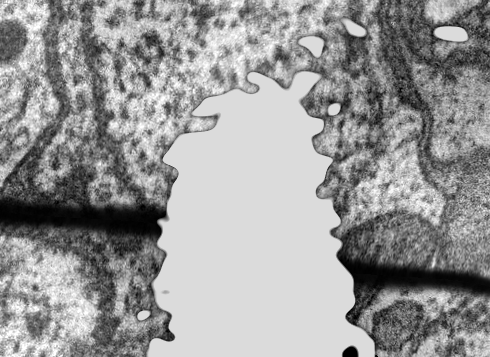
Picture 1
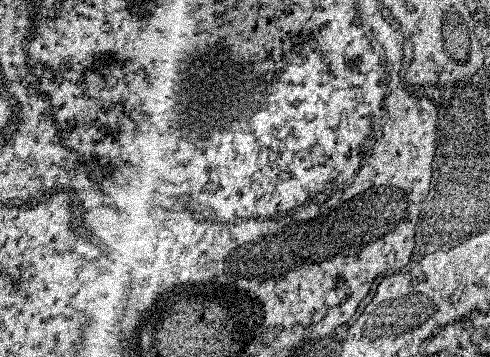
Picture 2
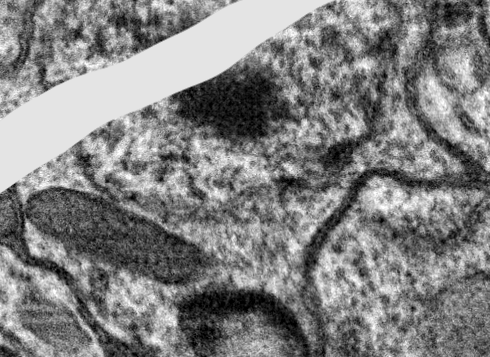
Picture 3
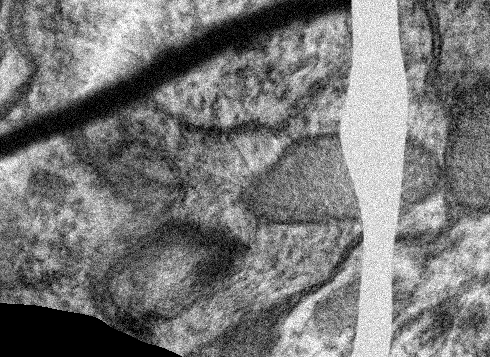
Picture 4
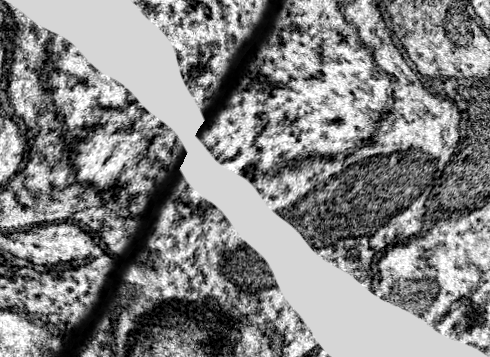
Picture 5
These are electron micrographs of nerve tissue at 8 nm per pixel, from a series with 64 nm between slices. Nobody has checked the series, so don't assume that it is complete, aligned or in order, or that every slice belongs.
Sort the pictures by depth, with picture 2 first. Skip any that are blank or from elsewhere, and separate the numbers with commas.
2, 3, 5, 4, 1

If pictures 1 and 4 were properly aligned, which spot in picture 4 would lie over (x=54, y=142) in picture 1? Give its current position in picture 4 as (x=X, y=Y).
(x=25, y=98)

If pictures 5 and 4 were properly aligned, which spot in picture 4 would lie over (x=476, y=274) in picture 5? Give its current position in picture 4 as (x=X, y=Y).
(x=467, y=282)

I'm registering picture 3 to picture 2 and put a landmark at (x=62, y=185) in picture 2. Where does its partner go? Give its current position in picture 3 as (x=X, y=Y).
(x=377, y=170)

